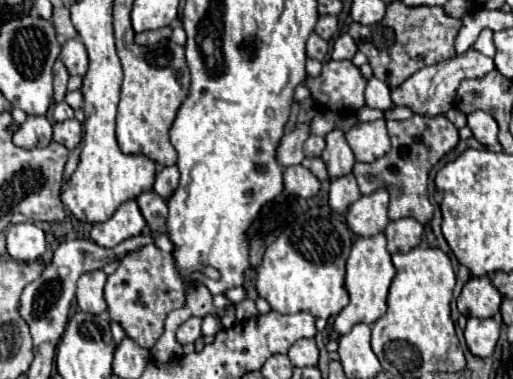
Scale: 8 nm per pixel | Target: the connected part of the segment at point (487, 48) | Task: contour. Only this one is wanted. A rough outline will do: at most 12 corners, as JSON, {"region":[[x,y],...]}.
{"region":[[485,29],[473,45],[487,57],[495,55],[493,31]]}

